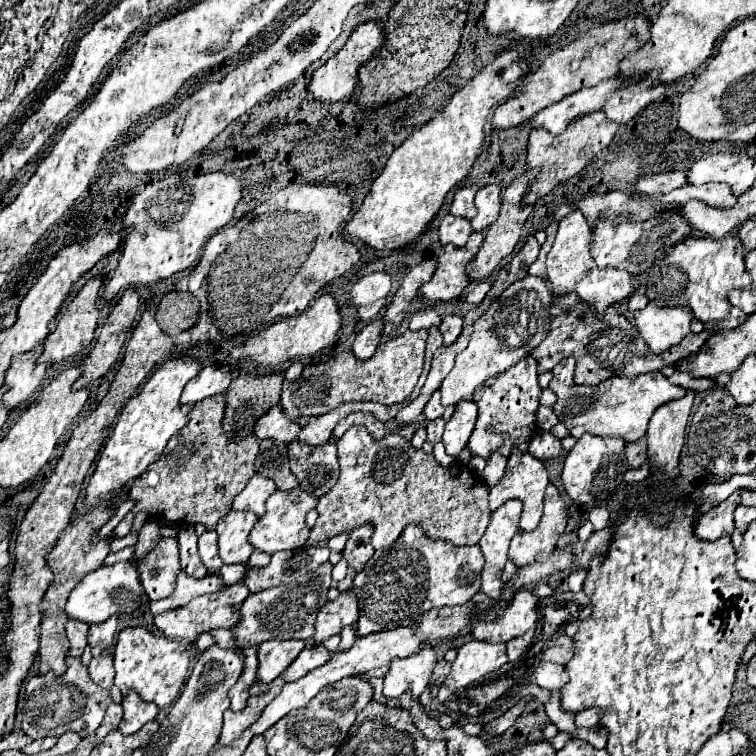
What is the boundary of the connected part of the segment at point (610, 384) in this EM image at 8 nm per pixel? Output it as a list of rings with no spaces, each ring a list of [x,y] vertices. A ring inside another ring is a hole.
[[[647,372],[635,380],[629,378],[609,378],[597,386],[569,386],[565,394],[557,396],[553,406],[559,422],[563,422],[573,438],[589,432],[595,436],[621,436],[627,442],[637,442],[647,432],[647,422],[651,414],[663,404],[677,400],[685,394],[685,388],[669,384],[661,372]]]

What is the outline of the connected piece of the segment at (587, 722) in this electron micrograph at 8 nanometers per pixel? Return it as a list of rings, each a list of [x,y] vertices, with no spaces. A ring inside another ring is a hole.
[[[587,708],[587,710],[583,710],[583,712],[579,712],[577,716],[575,716],[575,726],[579,728],[579,726],[597,726],[599,722],[601,722],[601,718],[603,718],[603,710],[601,708]]]

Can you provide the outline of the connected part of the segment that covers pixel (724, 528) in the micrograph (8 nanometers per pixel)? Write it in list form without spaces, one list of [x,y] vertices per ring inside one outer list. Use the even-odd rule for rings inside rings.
[[[735,490],[725,502],[721,502],[717,508],[705,512],[699,516],[695,524],[695,534],[701,540],[717,540],[725,534],[731,534],[735,530],[733,512],[739,506],[739,490]]]

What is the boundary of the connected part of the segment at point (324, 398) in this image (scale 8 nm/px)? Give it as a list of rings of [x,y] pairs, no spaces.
[[[425,328],[417,332],[407,330],[397,338],[385,340],[377,348],[375,356],[369,360],[359,360],[351,352],[341,352],[323,364],[305,366],[297,380],[283,382],[281,394],[283,412],[287,416],[297,418],[297,416],[321,416],[345,402],[365,402],[365,400],[381,404],[403,402],[417,384],[417,378],[421,376],[427,334],[429,330]]]

